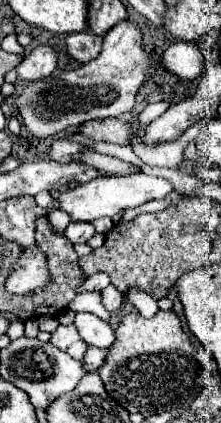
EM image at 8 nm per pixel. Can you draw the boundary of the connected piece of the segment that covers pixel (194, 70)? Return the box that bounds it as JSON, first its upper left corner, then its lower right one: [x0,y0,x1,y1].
[157,40,205,80]

